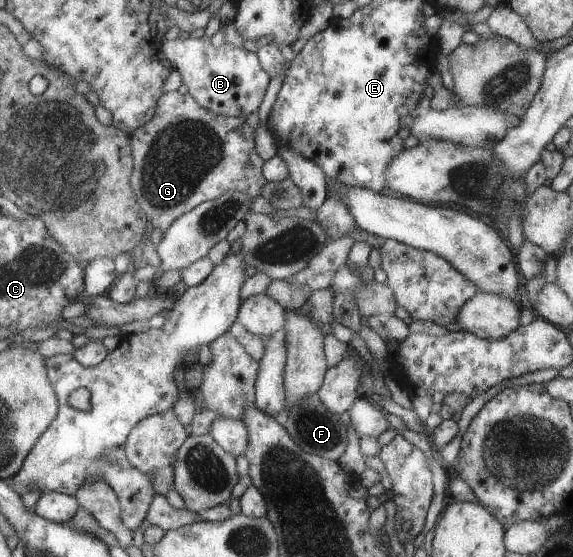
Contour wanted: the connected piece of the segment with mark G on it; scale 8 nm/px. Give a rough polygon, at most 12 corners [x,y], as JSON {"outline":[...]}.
{"outline":[[164,93],[130,136],[131,187],[165,231],[227,191],[261,196],[258,112]]}

